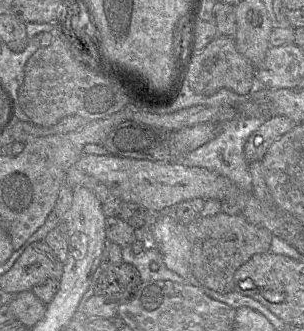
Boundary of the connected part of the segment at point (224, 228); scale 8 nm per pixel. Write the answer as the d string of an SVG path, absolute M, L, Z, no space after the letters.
M219 212L213 216L198 216L186 225L191 245L190 273L204 287L218 293L234 291L234 273L253 255L269 252L273 234L253 225L241 214Z

